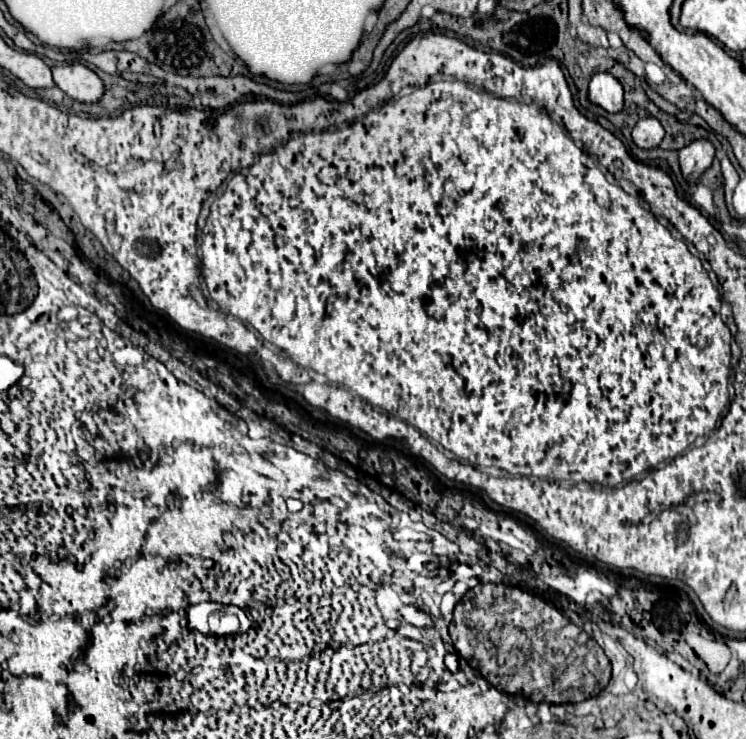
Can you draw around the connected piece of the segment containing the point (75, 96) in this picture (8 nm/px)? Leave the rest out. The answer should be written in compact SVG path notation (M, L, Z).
M66 64L52 68L56 86L72 100L96 104L104 96L104 82L84 64Z

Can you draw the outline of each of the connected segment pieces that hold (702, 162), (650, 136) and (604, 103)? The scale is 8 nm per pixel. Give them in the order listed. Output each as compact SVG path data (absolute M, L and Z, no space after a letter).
M696 140L680 150L680 170L688 184L696 180L710 168L714 160L714 146L708 140Z
M642 118L632 130L632 140L636 142L638 148L656 148L660 146L662 138L664 128L656 118Z
M608 72L594 74L588 84L588 100L606 112L620 112L624 106L622 84Z

